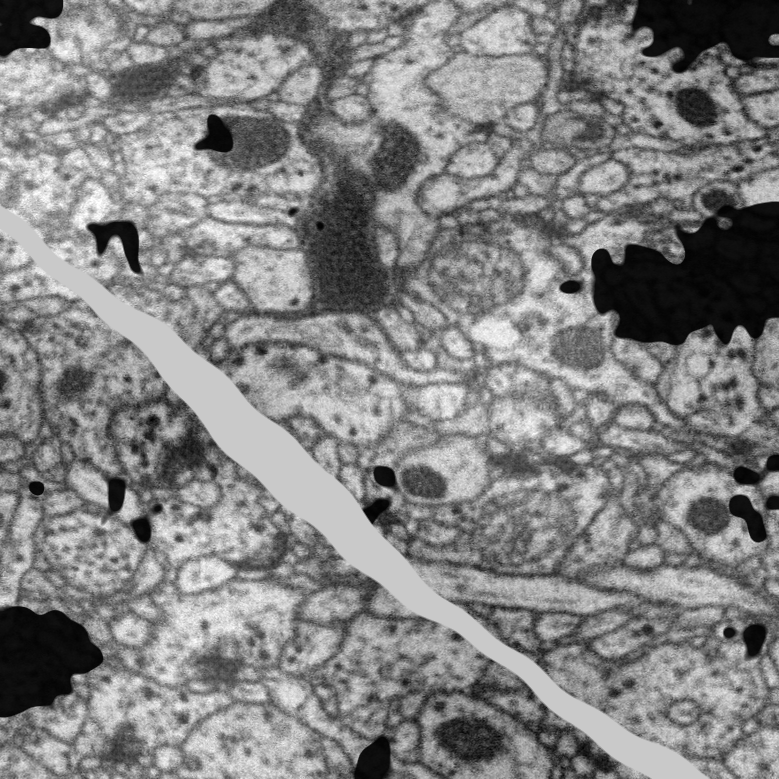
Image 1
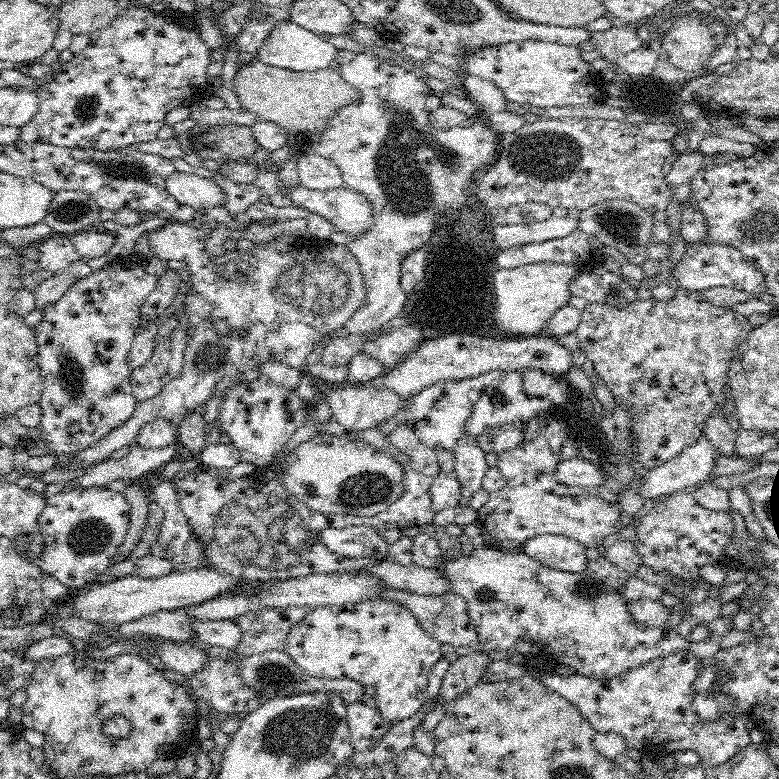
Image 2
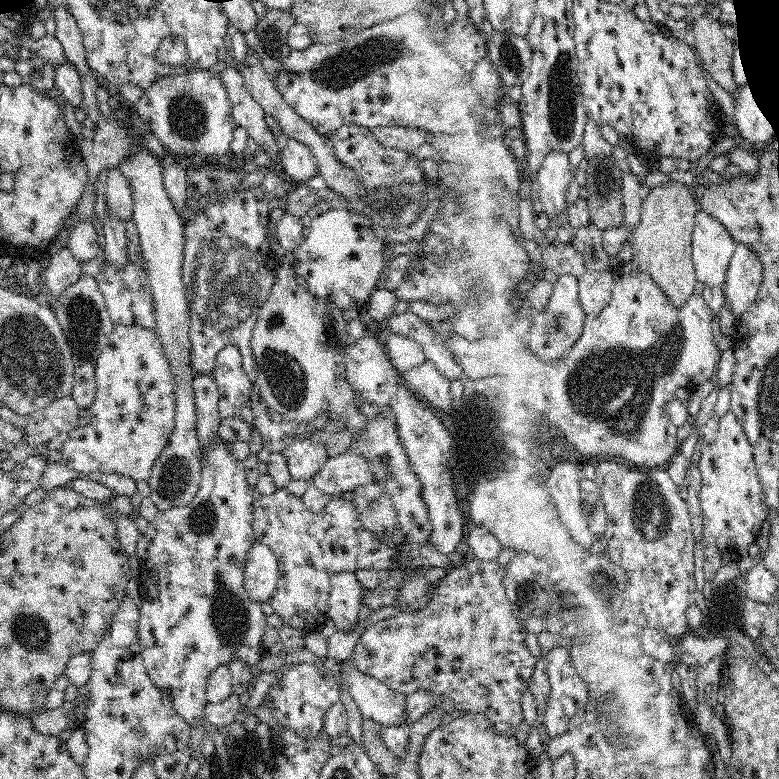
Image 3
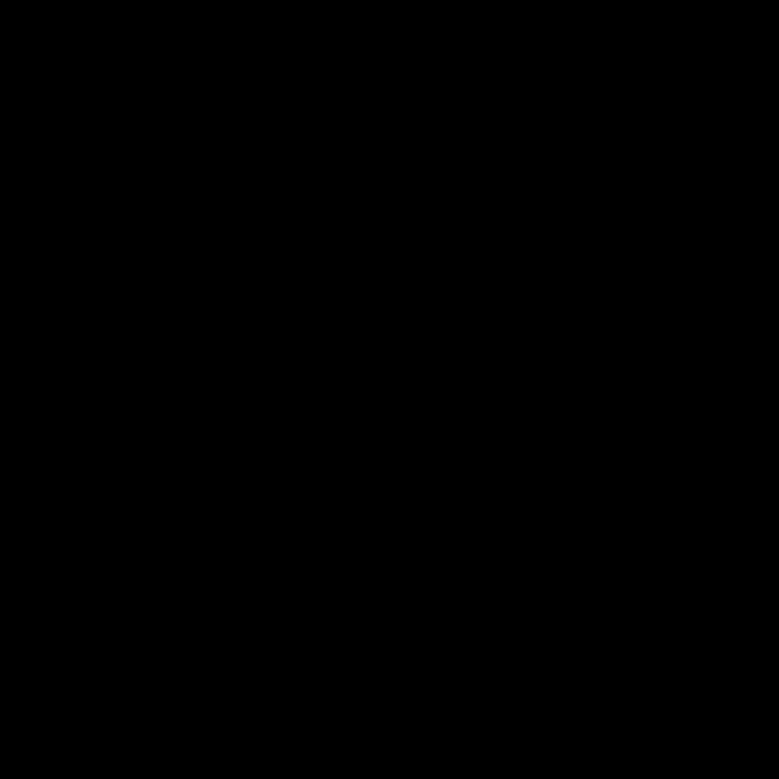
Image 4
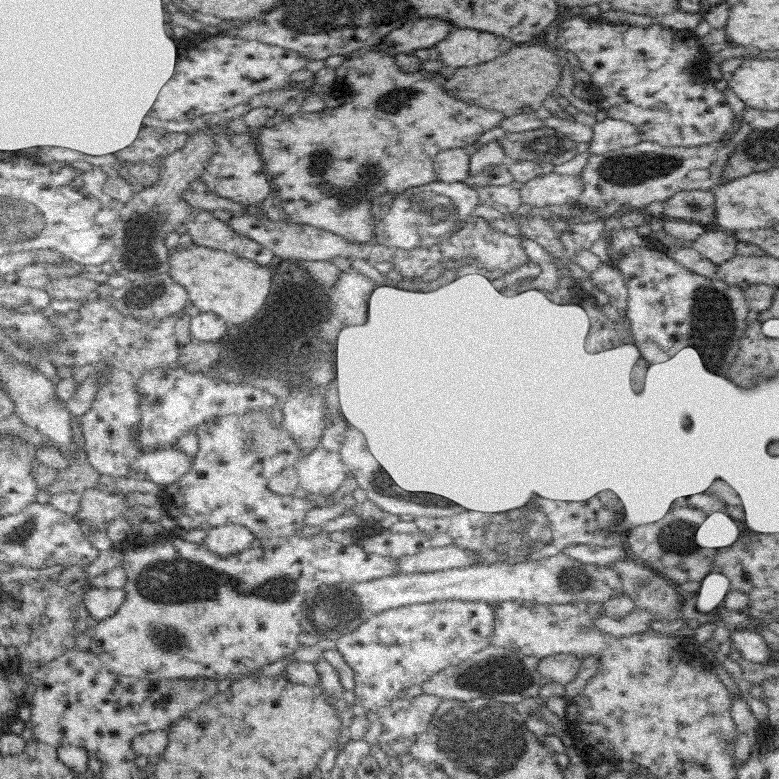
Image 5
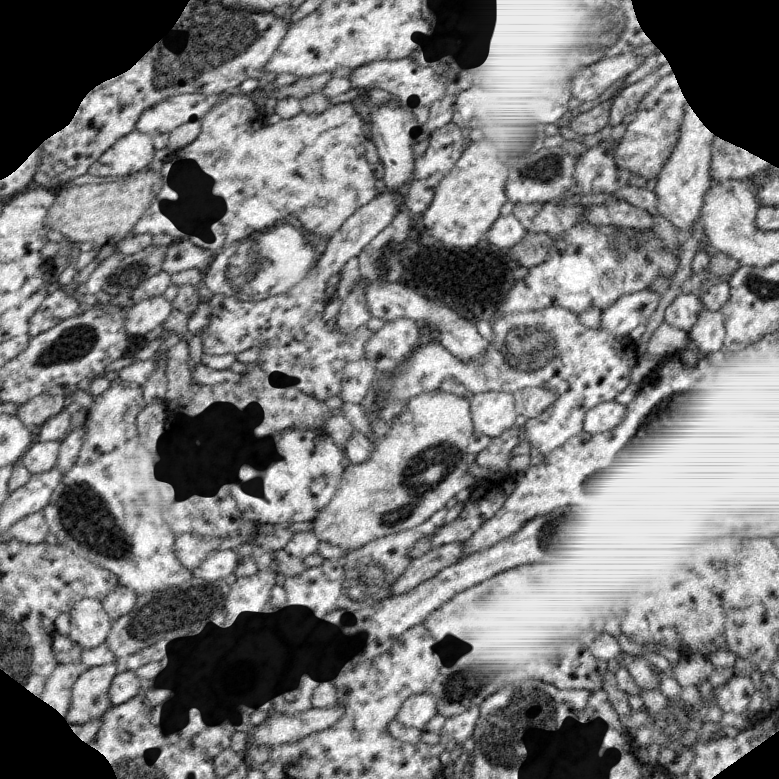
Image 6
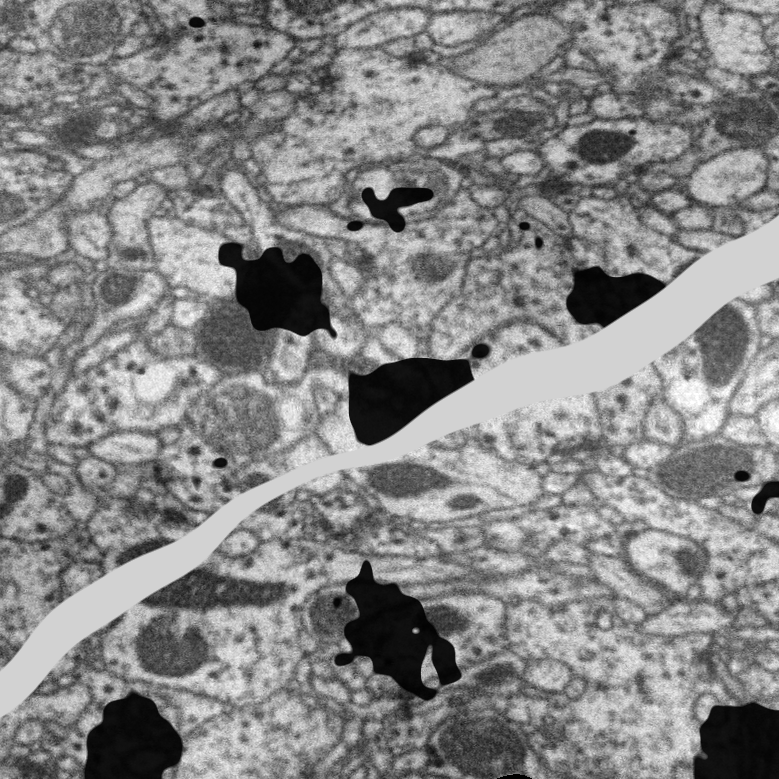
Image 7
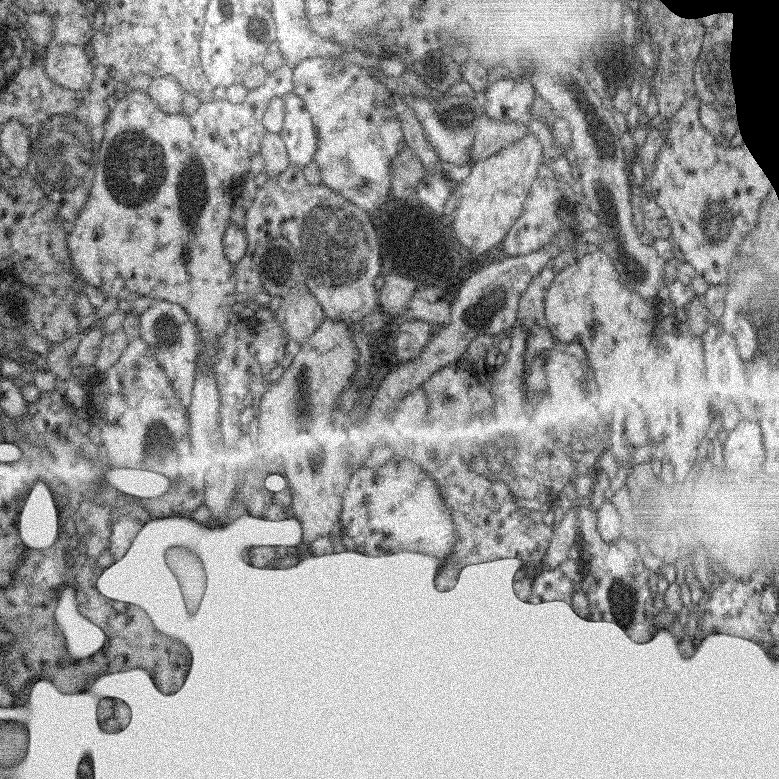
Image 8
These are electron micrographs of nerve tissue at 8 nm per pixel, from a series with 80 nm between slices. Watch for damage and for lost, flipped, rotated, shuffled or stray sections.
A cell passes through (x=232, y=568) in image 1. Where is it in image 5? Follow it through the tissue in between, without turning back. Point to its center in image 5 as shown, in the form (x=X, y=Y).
(x=227, y=540)

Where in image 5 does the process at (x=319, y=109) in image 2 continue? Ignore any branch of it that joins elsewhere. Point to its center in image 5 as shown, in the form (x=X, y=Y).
(x=517, y=83)

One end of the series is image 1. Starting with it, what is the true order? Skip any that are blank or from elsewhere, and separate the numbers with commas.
1, 2, 3, 5, 6, 7, 8

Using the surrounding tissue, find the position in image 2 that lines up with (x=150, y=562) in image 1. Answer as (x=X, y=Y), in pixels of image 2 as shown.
(x=618, y=550)

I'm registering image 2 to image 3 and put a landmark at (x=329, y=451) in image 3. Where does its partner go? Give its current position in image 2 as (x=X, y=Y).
(x=446, y=458)

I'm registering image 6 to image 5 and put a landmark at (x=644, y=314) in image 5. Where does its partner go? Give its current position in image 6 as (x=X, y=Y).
(x=137, y=475)

